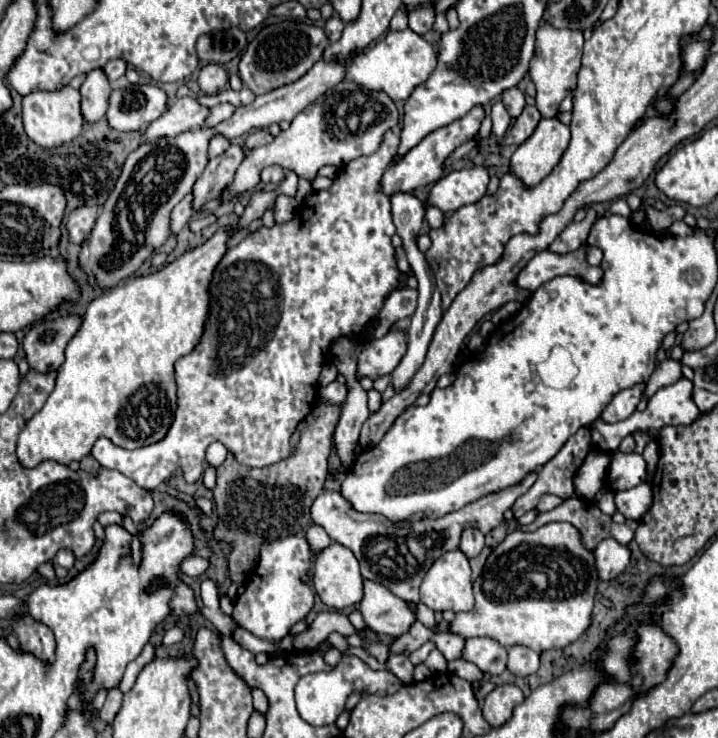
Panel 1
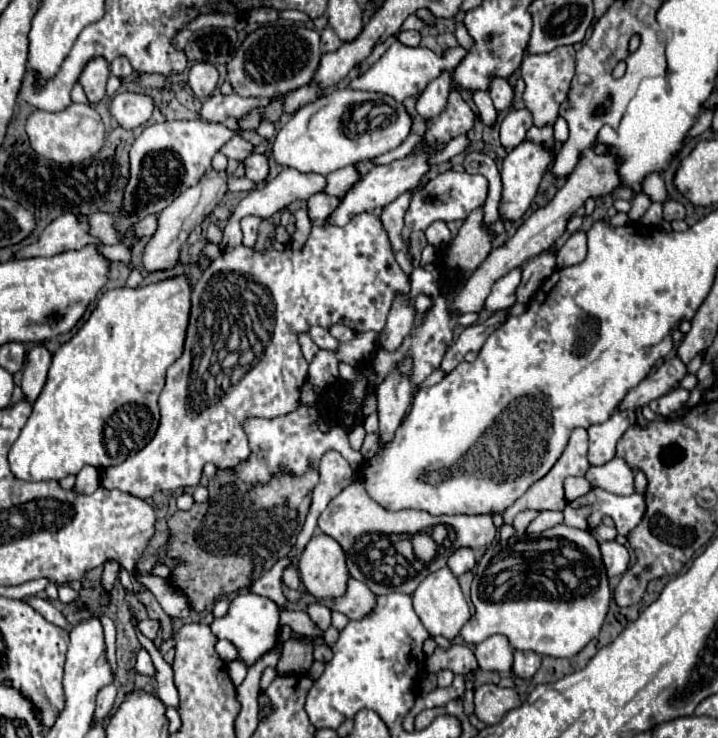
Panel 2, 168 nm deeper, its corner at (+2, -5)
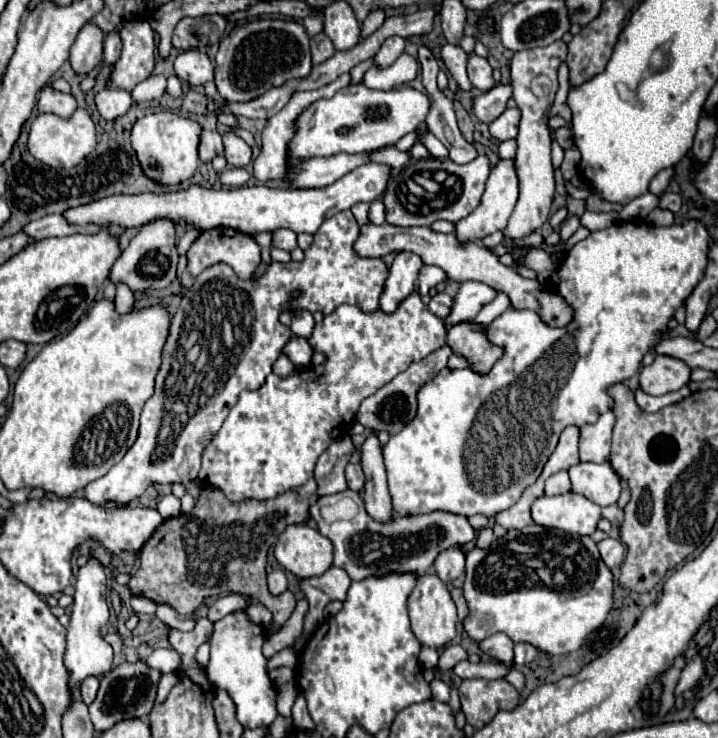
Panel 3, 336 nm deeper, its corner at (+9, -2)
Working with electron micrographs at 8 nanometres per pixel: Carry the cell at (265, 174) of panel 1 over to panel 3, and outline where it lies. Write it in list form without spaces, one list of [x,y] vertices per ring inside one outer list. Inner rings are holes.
[[[233,129],[223,133],[223,147],[225,147],[225,159],[233,167],[245,167],[251,161],[251,147],[233,133]]]

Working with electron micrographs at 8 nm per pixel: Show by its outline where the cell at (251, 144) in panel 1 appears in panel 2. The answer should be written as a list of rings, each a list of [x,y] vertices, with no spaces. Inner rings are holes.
[[[234,136],[228,144],[222,146],[220,152],[222,152],[224,156],[228,156],[228,158],[244,160],[244,158],[248,158],[248,156],[252,154],[252,150],[254,150],[254,146],[252,146],[248,140],[244,140],[242,136]]]

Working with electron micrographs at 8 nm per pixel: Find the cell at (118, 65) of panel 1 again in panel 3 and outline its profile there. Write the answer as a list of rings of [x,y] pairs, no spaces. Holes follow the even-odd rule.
[[[111,31],[111,33],[107,33],[107,37],[105,37],[103,59],[113,65],[113,63],[119,59],[119,55],[121,55],[121,37],[119,37],[119,33]]]

